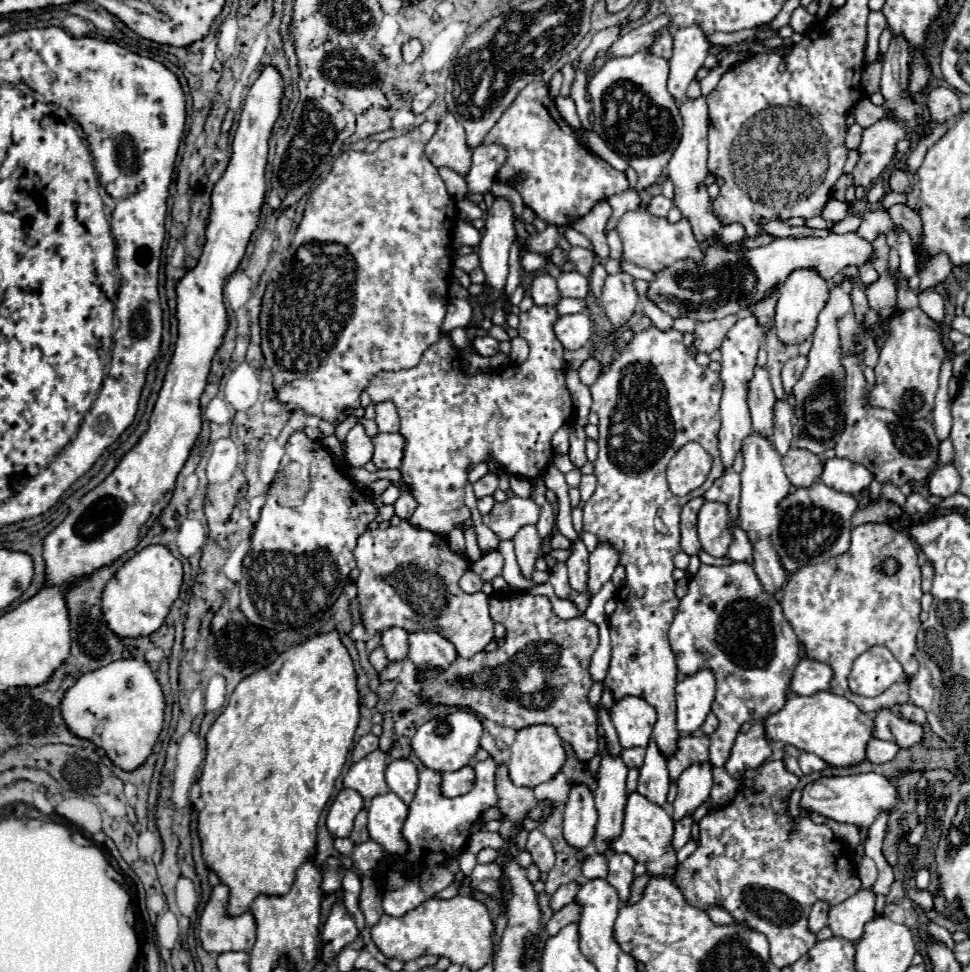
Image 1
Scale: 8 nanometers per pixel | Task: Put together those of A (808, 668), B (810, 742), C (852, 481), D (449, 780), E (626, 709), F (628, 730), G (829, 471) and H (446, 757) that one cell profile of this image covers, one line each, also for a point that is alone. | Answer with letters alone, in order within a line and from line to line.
A
B
C G
D
E F
H

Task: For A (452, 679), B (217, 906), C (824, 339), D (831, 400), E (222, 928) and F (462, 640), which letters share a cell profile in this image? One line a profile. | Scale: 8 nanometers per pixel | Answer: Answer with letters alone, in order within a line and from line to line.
A
B E
C D
F

